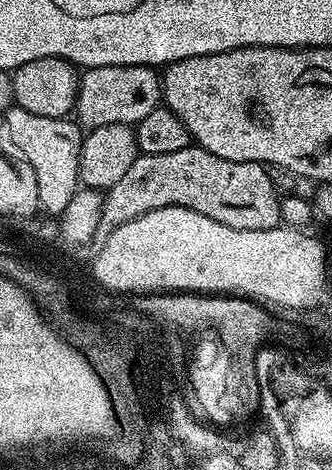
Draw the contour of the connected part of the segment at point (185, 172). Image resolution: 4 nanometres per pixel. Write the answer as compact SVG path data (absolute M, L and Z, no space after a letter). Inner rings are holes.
M192 146L185 150L173 150L173 154L142 154L135 157L133 166L111 188L106 189L101 206L101 218L97 218L97 230L90 242L92 249L105 246L109 234L113 230L125 226L125 222L133 222L141 214L149 214L149 210L161 210L169 206L181 206L193 210L197 214L205 214L205 218L213 218L213 222L221 222L221 226L233 226L233 230L269 230L280 227L279 201L281 193L276 187L273 176L268 169L257 162L229 162L229 158L217 158L217 154L209 154L209 150Z

